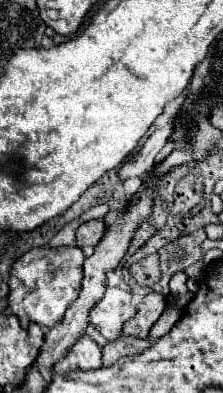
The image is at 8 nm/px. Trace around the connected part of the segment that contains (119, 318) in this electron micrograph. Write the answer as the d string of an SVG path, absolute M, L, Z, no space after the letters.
M107 285L105 295L91 309L89 319L107 341L115 341L121 335L123 323L129 321L129 317L133 317L135 307L131 299L133 295L129 291Z

